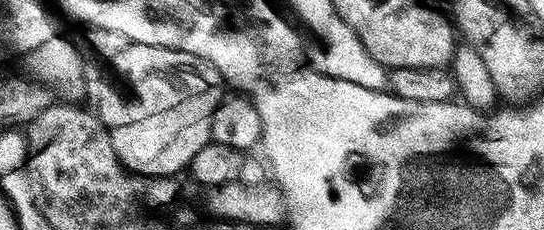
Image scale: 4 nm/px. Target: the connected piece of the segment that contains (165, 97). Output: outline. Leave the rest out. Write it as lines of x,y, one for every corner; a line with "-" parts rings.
143,39
135,42
128,51
121,51
116,54
116,60
111,62
103,70
102,80
98,85
98,121
102,126
105,135
110,139
110,143
118,151
121,159
134,171
138,171
141,178
148,177
172,177
175,173
183,174
187,170
188,164
208,149
208,136
210,135
210,123
214,123
214,115
218,107
223,105
226,100
226,86
224,81
206,63
199,61
197,57
191,57
186,51
172,49
168,45
159,45
153,41

